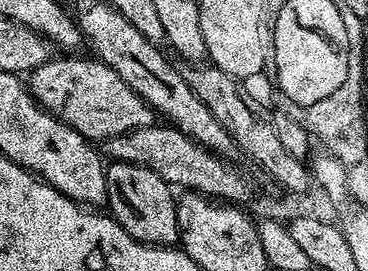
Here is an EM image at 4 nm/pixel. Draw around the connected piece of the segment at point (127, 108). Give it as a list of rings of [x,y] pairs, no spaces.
[[[58,55],[46,61],[40,67],[36,67],[28,74],[28,88],[30,93],[43,105],[49,113],[59,117],[66,125],[72,128],[91,143],[102,143],[111,137],[119,137],[125,133],[131,133],[133,129],[143,129],[155,124],[156,113],[150,105],[110,65],[103,61],[90,57],[74,57],[78,55]]]

